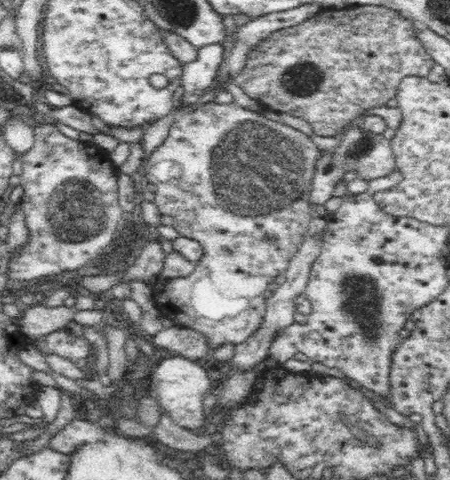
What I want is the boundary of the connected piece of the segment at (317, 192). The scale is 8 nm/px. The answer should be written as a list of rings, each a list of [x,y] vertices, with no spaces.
[[[356,127],[345,133],[343,131],[338,139],[340,144],[337,149],[333,153],[321,151],[322,157],[316,163],[308,197],[313,205],[324,205],[333,197],[336,183],[343,181],[345,173],[349,171],[356,171],[357,177],[361,177],[364,181],[373,181],[373,179],[387,177],[397,169],[396,155],[393,153],[389,139],[385,139],[385,135],[366,132]]]

